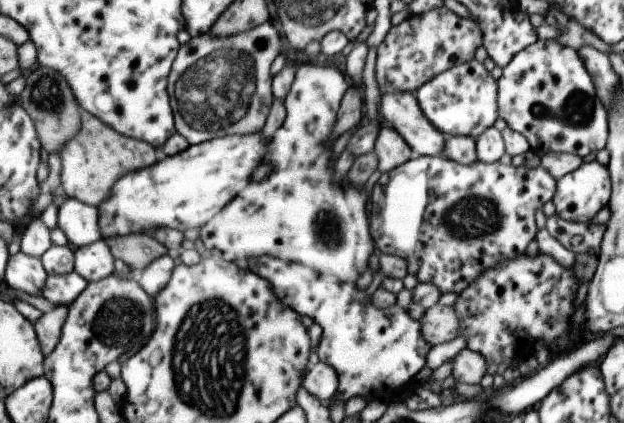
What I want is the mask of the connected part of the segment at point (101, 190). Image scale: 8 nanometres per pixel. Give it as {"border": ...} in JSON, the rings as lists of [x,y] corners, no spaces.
{"border":[[[83,110],[82,120],[82,127],[77,135],[59,152],[63,164],[61,186],[67,197],[77,198],[98,208],[108,197],[111,198],[111,192],[118,180],[134,171],[155,166],[162,154],[160,149],[146,141],[118,132],[90,111]]]}

